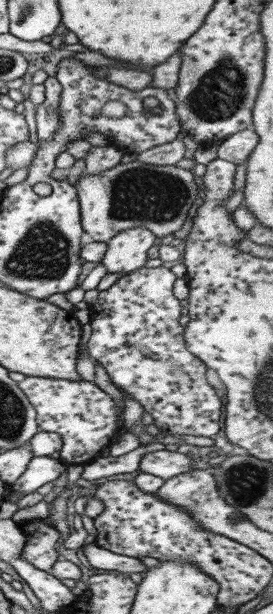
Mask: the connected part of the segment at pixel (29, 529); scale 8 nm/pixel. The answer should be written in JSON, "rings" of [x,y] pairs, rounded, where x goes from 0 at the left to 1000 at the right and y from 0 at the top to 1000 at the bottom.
{"rings":[[[110,849],[62,858],[95,876],[88,891],[62,896],[66,906],[139,928],[183,933],[198,915],[223,910],[201,899],[201,886],[223,875],[212,865],[158,849]]]}

